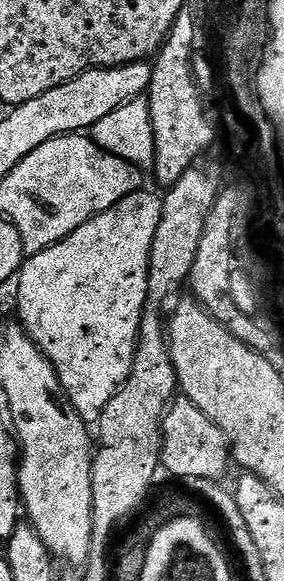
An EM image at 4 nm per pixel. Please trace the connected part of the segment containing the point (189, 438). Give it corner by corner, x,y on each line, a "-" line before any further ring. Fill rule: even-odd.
181,396
170,405
165,420
161,424
161,466
169,474
188,480
224,479
224,474
231,467
231,447
229,437
210,420
190,398

